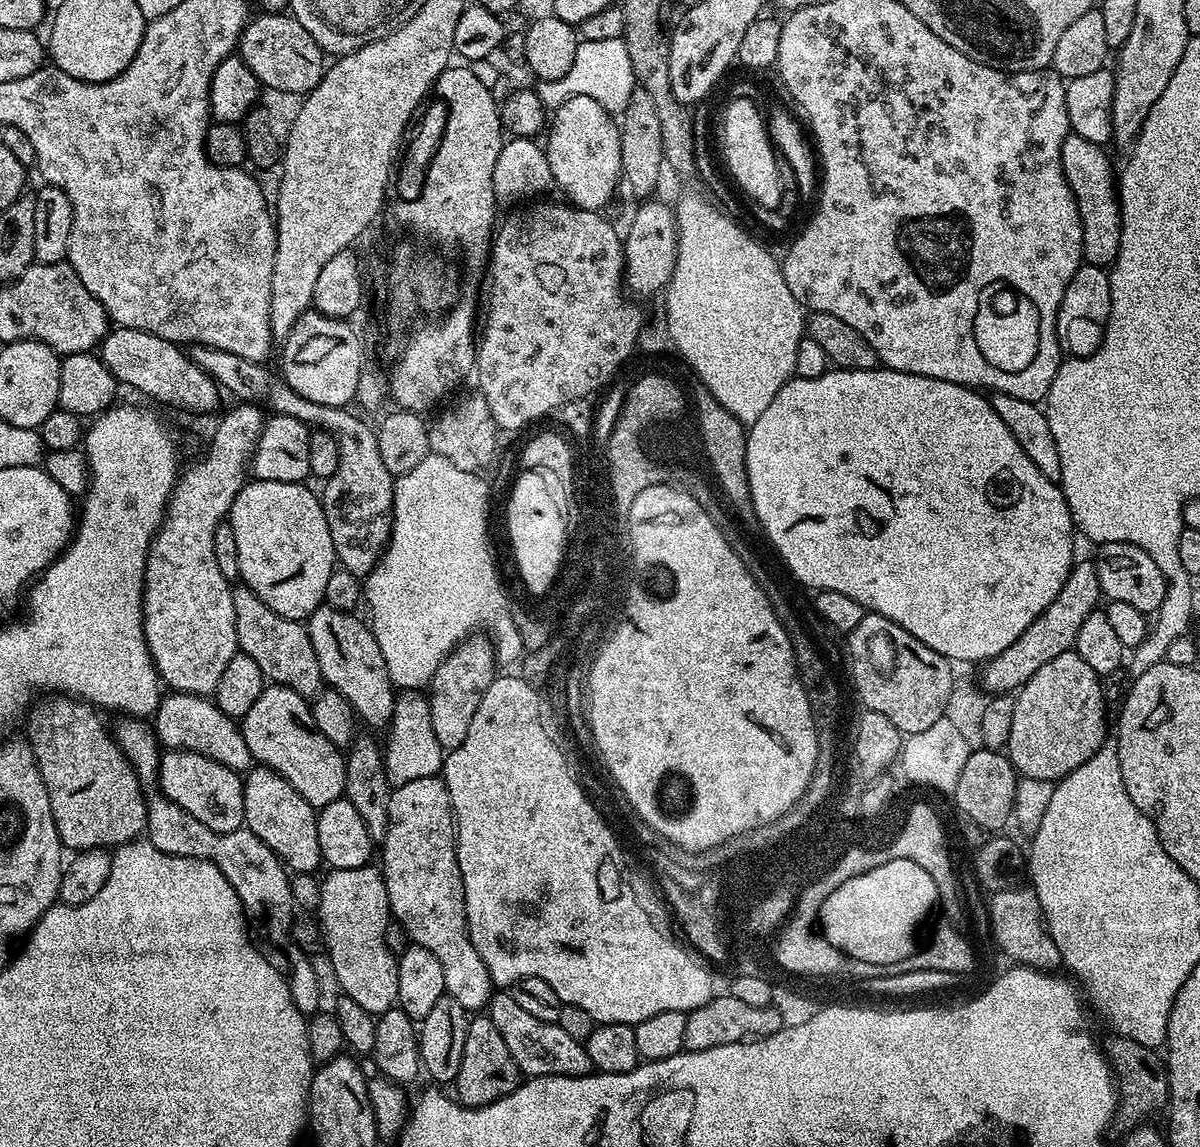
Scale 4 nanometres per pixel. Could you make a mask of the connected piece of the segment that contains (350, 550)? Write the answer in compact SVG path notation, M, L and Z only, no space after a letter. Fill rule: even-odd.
M201 344L191 345L190 355L195 364L210 374L227 395L229 392L237 396L237 401L263 406L277 416L298 418L313 429L331 434L338 446L339 462L338 470L325 479L324 490L320 492L326 526L329 527L330 540L339 565L355 576L367 577L383 556L392 536L393 490L396 481L383 465L376 428L352 414L352 410L347 407L322 406L318 402L310 402L310 398L302 398L298 390L285 382L283 375L277 371L271 372L267 363Z

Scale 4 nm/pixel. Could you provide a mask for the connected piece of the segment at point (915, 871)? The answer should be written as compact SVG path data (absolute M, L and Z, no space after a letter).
M906 858L889 859L882 865L874 866L868 874L858 874L848 881L842 882L826 902L822 902L820 929L830 938L834 947L843 949L850 958L862 958L877 966L900 966L908 955L915 953L916 931L920 923L928 916L928 911L937 907L938 897L934 878L918 866L918 862L910 862Z

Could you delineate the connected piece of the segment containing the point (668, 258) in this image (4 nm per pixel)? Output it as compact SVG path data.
M644 202L640 209L637 210L636 213L632 216L632 225L628 228L628 236L623 237L624 241L624 279L626 281L626 288L629 293L637 292L640 296L648 296L651 292L656 292L659 290L667 289L669 280L672 279L672 275L674 274L674 266L676 265L676 255L678 254L678 238L676 237L676 214L675 211L671 207L668 208L664 204L648 204L652 202Z

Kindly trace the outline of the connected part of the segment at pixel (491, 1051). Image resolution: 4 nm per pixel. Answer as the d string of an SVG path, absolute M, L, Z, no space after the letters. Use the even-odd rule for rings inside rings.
M476 1014L469 1019L466 1030L466 1046L462 1046L462 1063L454 1081L455 1099L465 1108L481 1108L506 1098L522 1083L522 1073L506 1047L502 1034L498 1034L494 1022L486 1014Z

